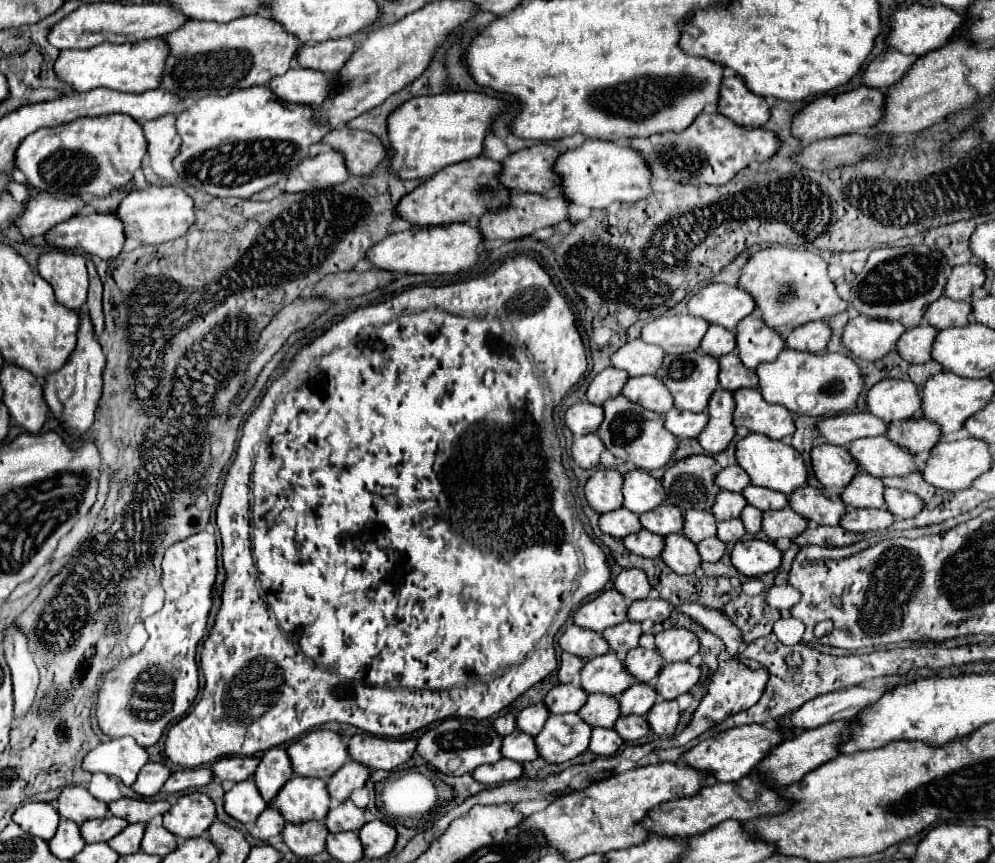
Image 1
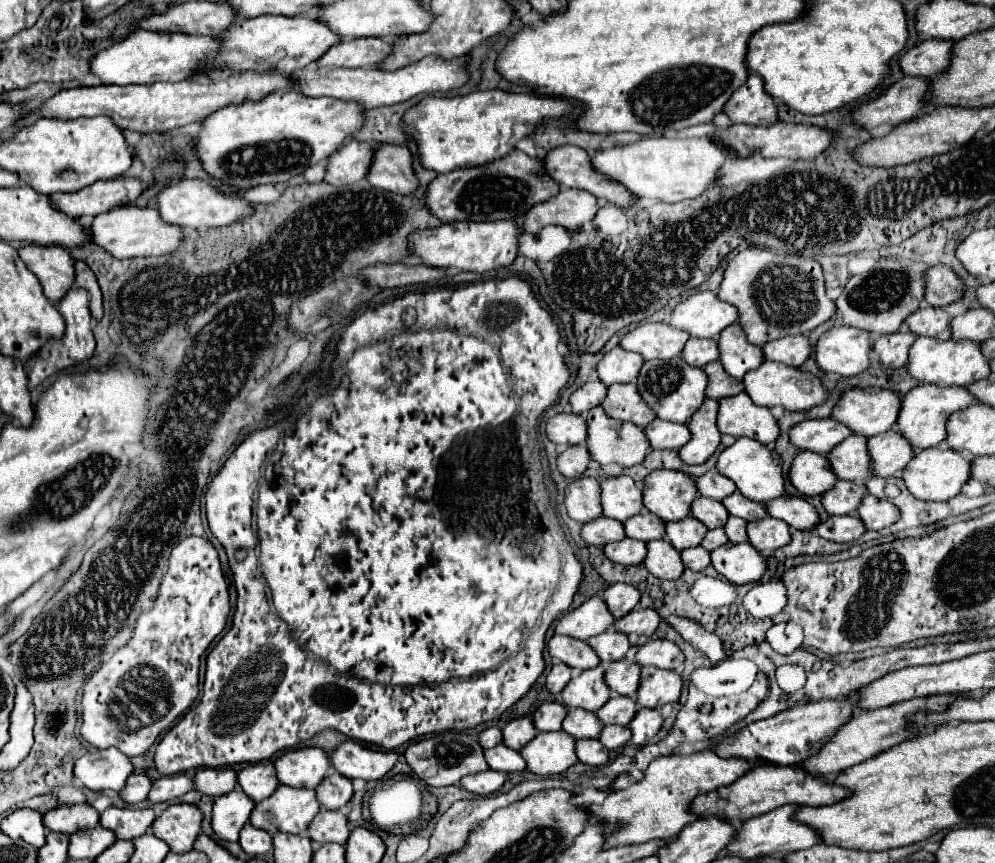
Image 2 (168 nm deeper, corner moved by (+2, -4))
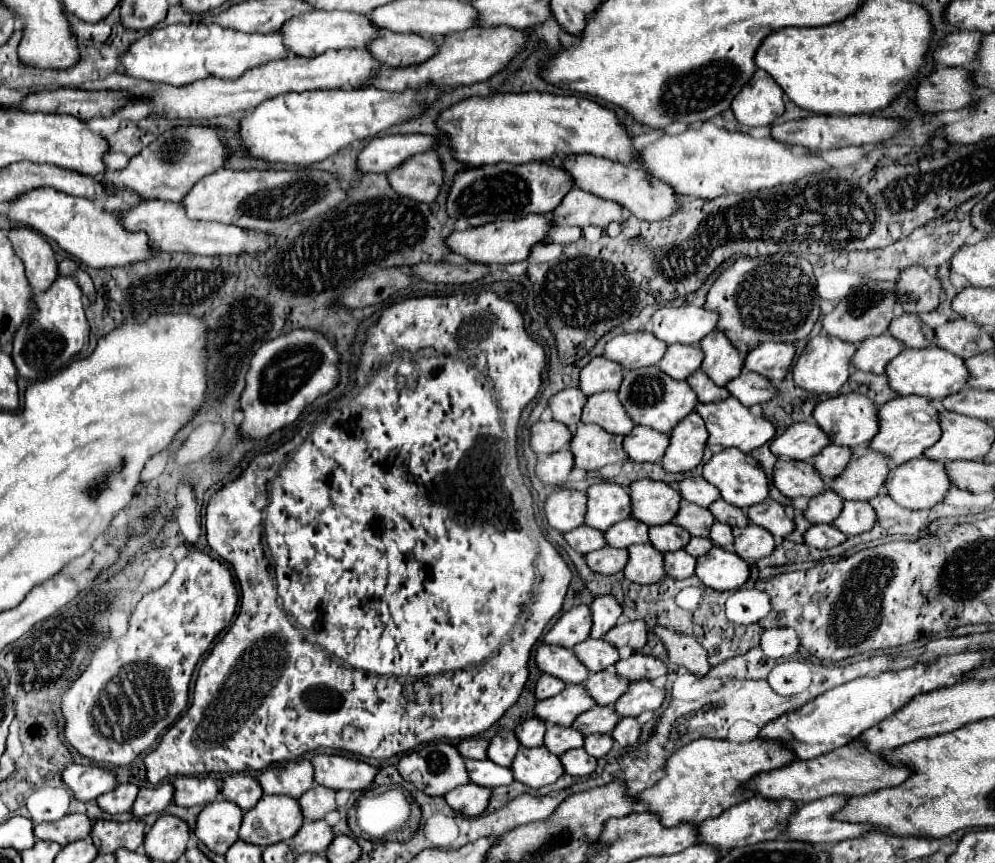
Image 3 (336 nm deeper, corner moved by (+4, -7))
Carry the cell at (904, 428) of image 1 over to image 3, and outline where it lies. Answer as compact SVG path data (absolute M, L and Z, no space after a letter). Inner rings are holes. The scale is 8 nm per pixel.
M859 445L853 449L851 461L843 475L833 481L833 489L843 499L867 501L883 491L885 479L891 471L889 465L891 459L887 455L873 451L867 445Z

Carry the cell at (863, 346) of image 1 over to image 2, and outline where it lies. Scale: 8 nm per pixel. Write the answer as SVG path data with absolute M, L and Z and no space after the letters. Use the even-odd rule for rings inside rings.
M835 326L825 332L815 344L815 362L821 372L839 376L857 376L869 366L871 340L869 332Z

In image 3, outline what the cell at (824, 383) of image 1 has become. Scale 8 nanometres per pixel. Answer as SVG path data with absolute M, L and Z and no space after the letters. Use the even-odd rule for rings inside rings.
M741 371L739 377L727 383L727 389L745 407L767 403L779 395L779 389L769 379L765 379L765 375L757 375L751 371Z

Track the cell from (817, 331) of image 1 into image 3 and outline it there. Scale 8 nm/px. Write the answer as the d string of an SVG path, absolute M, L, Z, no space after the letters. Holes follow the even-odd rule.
M761 343L745 357L745 369L761 373L779 383L785 379L795 357L793 343Z

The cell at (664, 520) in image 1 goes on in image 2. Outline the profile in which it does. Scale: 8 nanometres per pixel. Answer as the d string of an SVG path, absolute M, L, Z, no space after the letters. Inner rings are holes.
M647 510L625 520L623 528L629 538L641 540L641 542L649 542L649 540L657 540L665 536L665 522Z

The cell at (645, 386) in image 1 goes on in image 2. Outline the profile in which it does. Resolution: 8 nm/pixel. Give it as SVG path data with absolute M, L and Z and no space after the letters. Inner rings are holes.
M611 384L601 408L607 416L621 422L633 422L641 428L655 420L655 412L641 400L635 384Z

